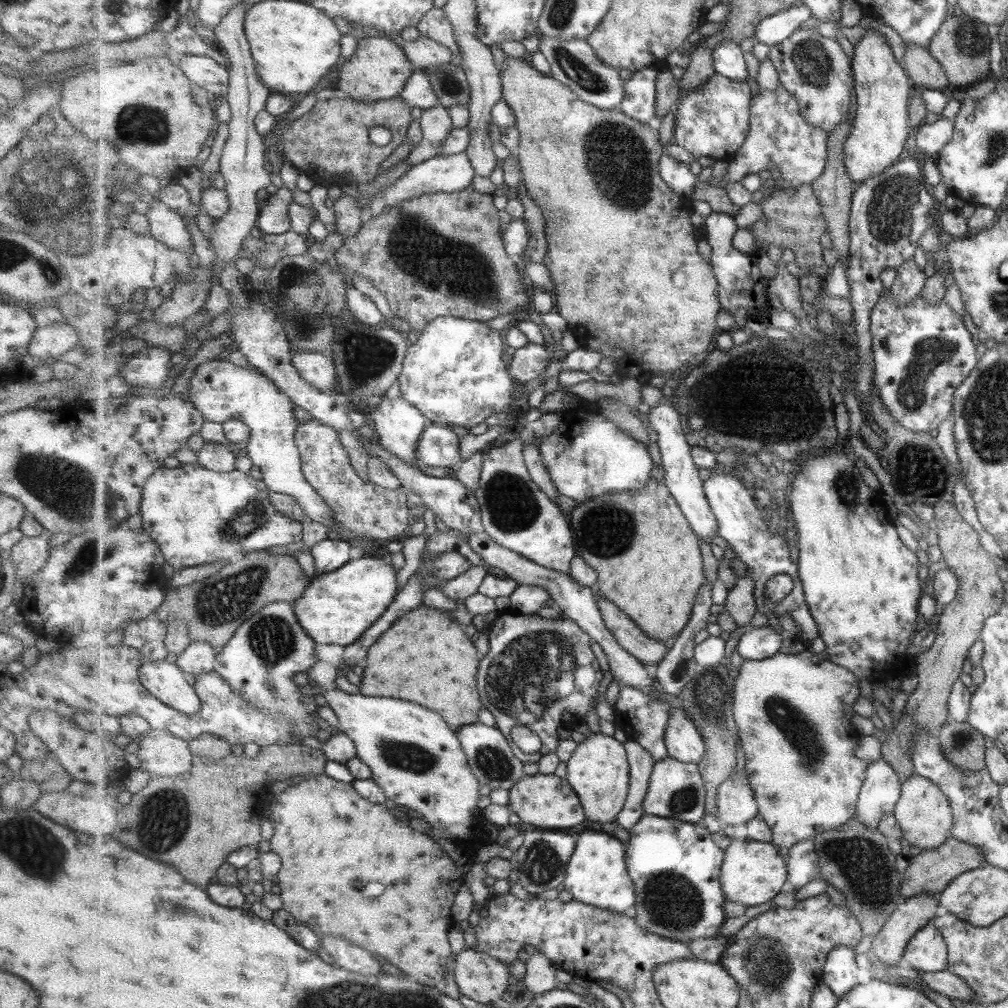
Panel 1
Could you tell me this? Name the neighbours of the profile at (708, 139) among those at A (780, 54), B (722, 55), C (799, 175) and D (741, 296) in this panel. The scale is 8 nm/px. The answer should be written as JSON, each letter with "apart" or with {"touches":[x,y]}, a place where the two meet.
{"A":"apart","B":{"touches":[730,78]},"C":{"touches":[749,129]},"D":"apart"}

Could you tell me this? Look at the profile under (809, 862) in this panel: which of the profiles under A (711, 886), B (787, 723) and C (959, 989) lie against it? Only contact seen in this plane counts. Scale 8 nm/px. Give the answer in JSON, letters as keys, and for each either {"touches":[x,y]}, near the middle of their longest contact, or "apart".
{"A":"apart","B":{"touches":[800,841]},"C":"apart"}

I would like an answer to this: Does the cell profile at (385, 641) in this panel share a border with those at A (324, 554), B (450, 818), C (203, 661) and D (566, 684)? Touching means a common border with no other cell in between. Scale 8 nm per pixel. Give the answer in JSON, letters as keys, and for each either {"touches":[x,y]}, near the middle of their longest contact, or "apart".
{"A":"apart","B":{"touches":[415,702]},"C":"apart","D":{"touches":[478,686]}}

